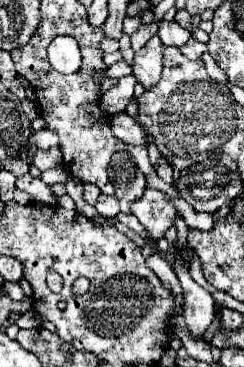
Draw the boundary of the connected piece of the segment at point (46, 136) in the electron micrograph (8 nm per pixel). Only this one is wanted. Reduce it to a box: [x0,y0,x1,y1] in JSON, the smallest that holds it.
[29,128,59,150]

